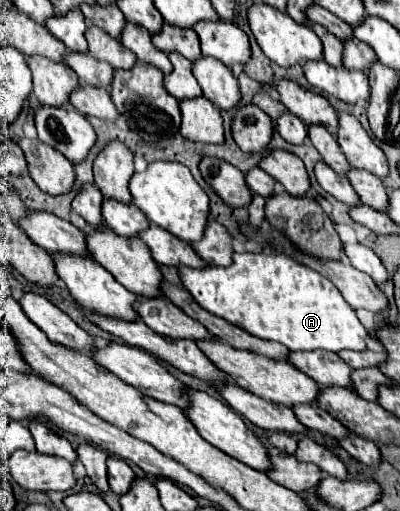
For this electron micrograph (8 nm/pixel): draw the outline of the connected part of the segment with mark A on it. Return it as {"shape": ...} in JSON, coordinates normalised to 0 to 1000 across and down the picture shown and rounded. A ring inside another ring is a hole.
{"shape":[[[585,495],[580,519],[570,523],[515,519],[505,526],[480,526],[445,519],[445,534],[455,558],[505,605],[605,640],[635,659],[695,667],[725,687],[815,683],[845,691],[855,683],[915,683],[920,648],[840,558],[720,499]]]}

